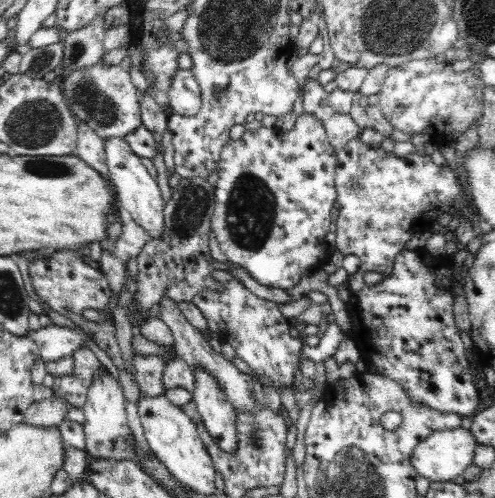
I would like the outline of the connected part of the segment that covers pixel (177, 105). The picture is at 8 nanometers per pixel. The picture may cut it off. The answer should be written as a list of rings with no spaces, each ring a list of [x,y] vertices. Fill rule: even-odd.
[[[178,67],[169,78],[165,95],[176,116],[194,117],[201,108],[201,90],[190,69]]]

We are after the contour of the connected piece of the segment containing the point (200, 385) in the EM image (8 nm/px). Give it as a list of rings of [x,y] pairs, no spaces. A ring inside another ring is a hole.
[[[192,367],[193,392],[191,400],[201,414],[205,429],[224,452],[236,449],[236,413],[218,377],[206,367]]]

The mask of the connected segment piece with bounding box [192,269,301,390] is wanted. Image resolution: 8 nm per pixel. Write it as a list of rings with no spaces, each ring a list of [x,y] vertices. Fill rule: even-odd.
[[[212,269],[211,273],[215,279],[222,281],[224,292],[202,290],[192,302],[206,315],[209,331],[216,332],[221,336],[223,343],[230,344],[238,360],[244,360],[258,373],[273,380],[268,384],[261,382],[262,386],[271,385],[278,390],[278,385],[281,384],[291,388],[301,342],[288,334],[290,324],[278,309],[277,302],[254,296],[233,278],[228,270]]]

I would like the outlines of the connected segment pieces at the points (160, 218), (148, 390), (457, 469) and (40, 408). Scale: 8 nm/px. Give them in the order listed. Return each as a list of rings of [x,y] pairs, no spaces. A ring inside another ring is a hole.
[[[122,138],[104,139],[106,158],[110,177],[114,183],[114,194],[121,206],[131,214],[136,224],[139,224],[149,239],[160,240],[164,236],[164,206],[160,196],[157,180],[146,171],[144,165],[136,156],[127,142]]]
[[[173,345],[161,346],[168,354],[164,358],[158,356],[144,356],[133,351],[131,358],[131,366],[135,370],[135,379],[139,384],[142,396],[156,396],[166,392],[161,383],[161,374],[163,366],[175,357],[175,350]]]
[[[461,425],[456,428],[445,428],[441,431],[433,432],[426,440],[418,444],[412,456],[414,469],[433,482],[448,482],[452,478],[463,474],[466,467],[473,464],[475,451],[478,447],[476,435],[470,429]]]
[[[53,396],[40,402],[34,401],[30,408],[23,414],[22,423],[29,424],[34,428],[52,428],[65,419],[68,408],[65,404]]]

